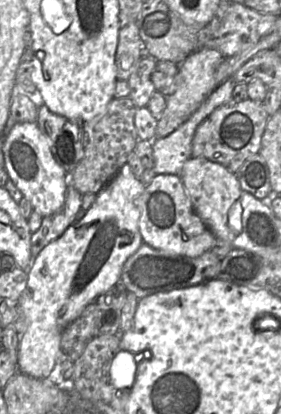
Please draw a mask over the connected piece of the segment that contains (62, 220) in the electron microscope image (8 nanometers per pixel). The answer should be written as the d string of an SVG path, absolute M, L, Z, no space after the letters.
M69 185L63 208L53 215L43 217L40 228L31 235L30 266L46 245L75 223L76 215L82 208L82 199L83 195L73 185Z

